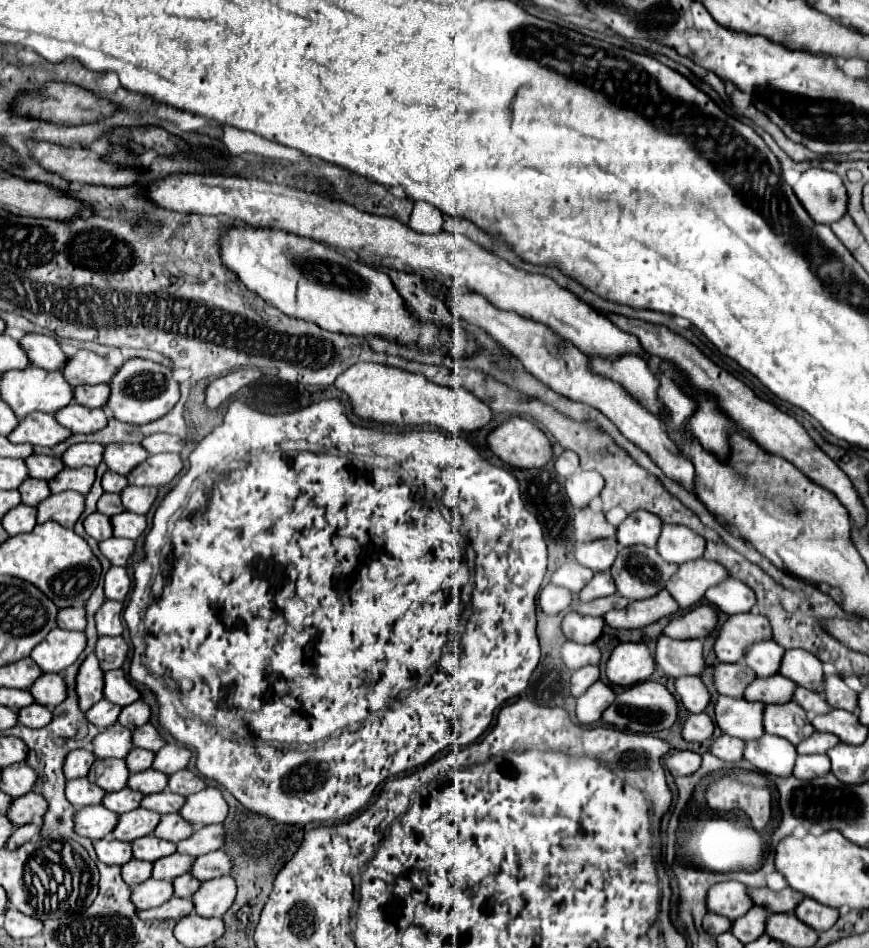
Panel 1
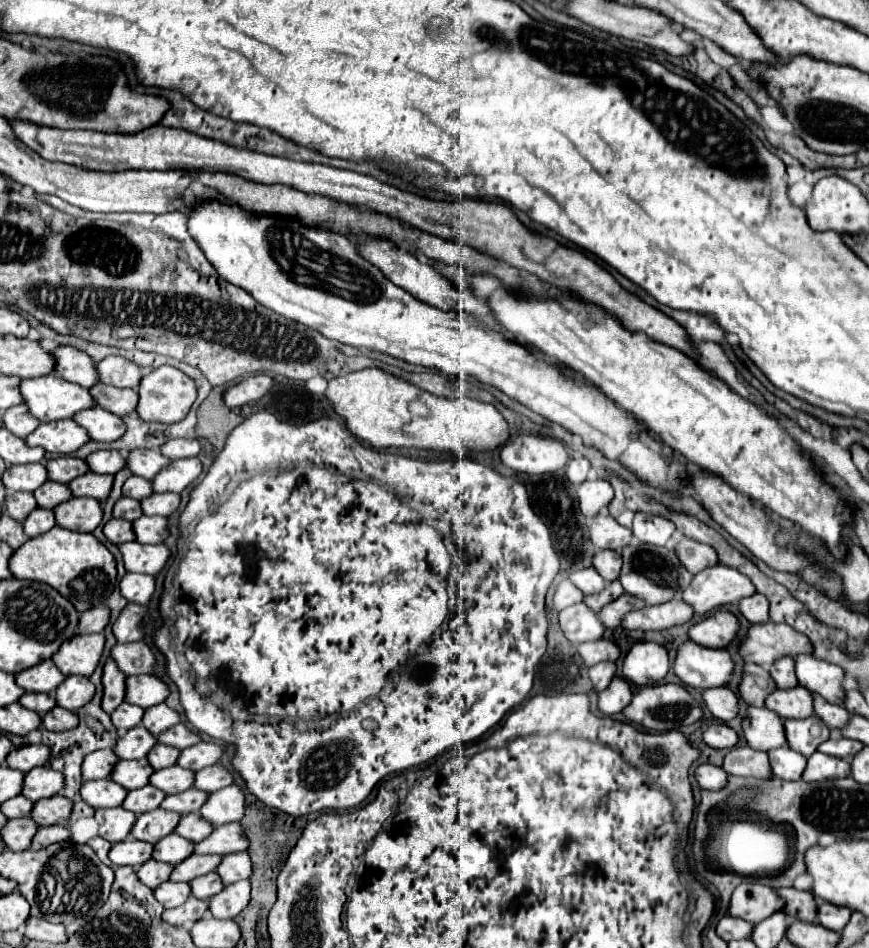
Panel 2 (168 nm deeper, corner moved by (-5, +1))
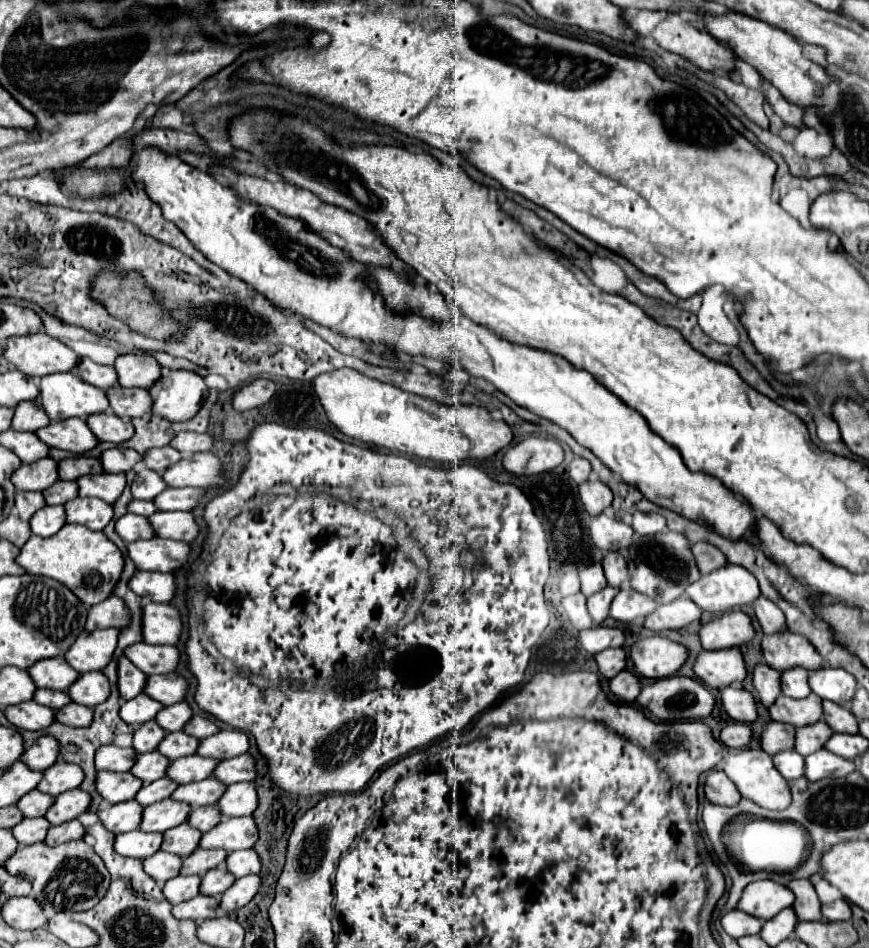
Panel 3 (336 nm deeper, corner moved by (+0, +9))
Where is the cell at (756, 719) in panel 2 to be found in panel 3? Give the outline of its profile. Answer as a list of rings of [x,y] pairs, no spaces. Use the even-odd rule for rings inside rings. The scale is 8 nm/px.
[[[768,721],[760,735],[760,745],[768,755],[794,747],[794,727],[780,721]]]

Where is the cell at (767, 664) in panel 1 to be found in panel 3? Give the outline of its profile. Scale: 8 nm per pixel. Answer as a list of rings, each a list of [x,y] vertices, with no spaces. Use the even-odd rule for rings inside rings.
[[[790,667],[788,671],[782,671],[782,693],[786,697],[804,697],[810,695],[810,687],[806,685],[808,671],[804,667]]]

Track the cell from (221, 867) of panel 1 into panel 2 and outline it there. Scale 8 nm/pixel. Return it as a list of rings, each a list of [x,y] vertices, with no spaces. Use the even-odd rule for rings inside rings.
[[[243,851],[243,853],[233,853],[233,855],[223,857],[217,873],[221,875],[225,885],[231,885],[231,883],[241,881],[241,879],[249,879],[251,873],[253,873],[249,853]]]

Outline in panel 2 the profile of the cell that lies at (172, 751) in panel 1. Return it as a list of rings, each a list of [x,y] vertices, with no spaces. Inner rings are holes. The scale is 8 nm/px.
[[[197,743],[193,747],[187,747],[181,751],[177,765],[191,769],[191,771],[199,771],[207,765],[217,765],[221,761],[225,753],[225,747],[219,743]]]

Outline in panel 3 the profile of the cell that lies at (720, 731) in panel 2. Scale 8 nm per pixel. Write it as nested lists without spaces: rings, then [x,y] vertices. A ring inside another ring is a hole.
[[[730,723],[720,731],[720,741],[732,749],[746,747],[750,743],[750,739],[752,739],[752,731],[744,723]]]

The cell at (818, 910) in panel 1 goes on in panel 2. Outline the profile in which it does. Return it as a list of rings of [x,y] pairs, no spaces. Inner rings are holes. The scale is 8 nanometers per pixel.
[[[827,901],[819,903],[819,925],[831,929],[831,931],[843,931],[843,927],[849,923],[851,919],[851,909],[841,907],[841,905],[833,905]]]

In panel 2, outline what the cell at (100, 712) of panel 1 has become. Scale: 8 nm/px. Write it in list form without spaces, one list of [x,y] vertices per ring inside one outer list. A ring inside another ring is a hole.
[[[123,703],[121,707],[117,707],[111,713],[111,719],[113,719],[113,725],[117,727],[119,735],[125,735],[125,731],[129,731],[131,727],[137,727],[141,723],[143,713],[145,713],[143,707],[135,707],[135,705]]]

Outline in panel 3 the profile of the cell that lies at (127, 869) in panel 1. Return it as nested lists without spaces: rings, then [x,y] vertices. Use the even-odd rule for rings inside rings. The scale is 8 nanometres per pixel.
[[[156,851],[156,855],[150,855],[142,861],[144,871],[158,883],[164,885],[168,879],[176,877],[180,871],[180,857],[172,855],[172,853],[164,853],[164,851]]]

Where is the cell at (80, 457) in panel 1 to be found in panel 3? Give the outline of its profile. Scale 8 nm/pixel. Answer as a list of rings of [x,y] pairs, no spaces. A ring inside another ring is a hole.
[[[112,447],[106,449],[100,457],[102,467],[106,473],[126,473],[134,467],[136,461],[140,461],[142,455],[136,453],[134,449],[122,449],[122,447]]]

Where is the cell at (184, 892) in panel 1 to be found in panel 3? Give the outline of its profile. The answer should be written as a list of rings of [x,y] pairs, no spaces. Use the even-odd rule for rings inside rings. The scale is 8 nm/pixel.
[[[220,865],[220,867],[206,871],[206,875],[200,881],[200,893],[202,895],[222,895],[222,891],[230,887],[230,883],[234,883],[234,875],[226,871],[226,865]]]

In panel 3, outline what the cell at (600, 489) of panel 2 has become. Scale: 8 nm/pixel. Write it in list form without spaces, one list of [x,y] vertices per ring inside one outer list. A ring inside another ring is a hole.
[[[584,481],[580,487],[580,501],[584,509],[594,517],[612,505],[612,491],[602,481]]]

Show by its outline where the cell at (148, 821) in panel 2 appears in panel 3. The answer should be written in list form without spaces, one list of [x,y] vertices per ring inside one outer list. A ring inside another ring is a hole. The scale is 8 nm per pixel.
[[[164,799],[158,803],[152,803],[144,809],[142,813],[142,823],[140,829],[142,831],[158,831],[164,833],[180,823],[186,821],[190,813],[190,805],[186,803],[178,803],[174,799]]]

